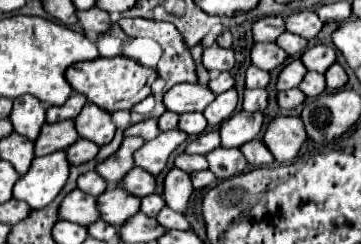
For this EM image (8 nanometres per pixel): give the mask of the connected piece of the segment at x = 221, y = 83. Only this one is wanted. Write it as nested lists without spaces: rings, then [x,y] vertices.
[[[221,72],[217,78],[213,78],[213,80],[209,82],[209,88],[211,88],[211,92],[215,92],[215,94],[227,92],[227,90],[231,90],[233,86],[235,86],[235,78],[233,78],[229,72]]]

